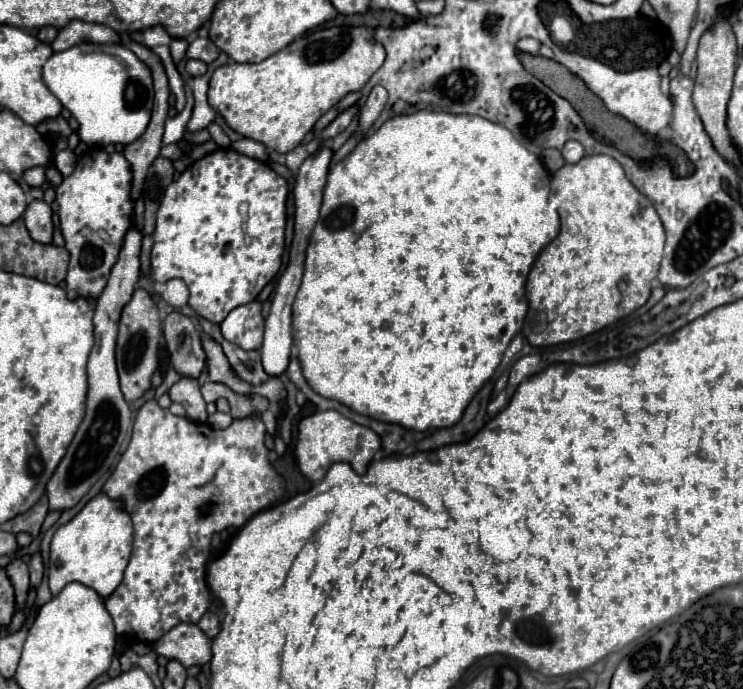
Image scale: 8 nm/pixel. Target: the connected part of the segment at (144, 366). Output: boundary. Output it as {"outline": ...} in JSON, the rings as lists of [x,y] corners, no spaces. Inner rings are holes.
{"outline":[[[137,288],[133,292],[131,302],[123,308],[123,314],[121,314],[119,338],[117,338],[117,356],[115,356],[121,392],[123,392],[127,402],[139,400],[151,388],[151,376],[157,370],[159,338],[161,338],[159,310],[147,292]]]}

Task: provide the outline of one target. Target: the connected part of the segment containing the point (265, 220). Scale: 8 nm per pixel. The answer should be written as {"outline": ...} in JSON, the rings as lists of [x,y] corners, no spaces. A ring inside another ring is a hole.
{"outline":[[[215,150],[203,156],[187,166],[181,178],[165,190],[153,232],[151,278],[157,282],[181,278],[191,292],[189,306],[209,322],[221,324],[229,310],[253,302],[263,286],[279,272],[285,248],[285,198],[287,182],[267,164],[235,150]],[[241,202],[249,202],[249,218],[245,224],[241,224],[239,214]]]}

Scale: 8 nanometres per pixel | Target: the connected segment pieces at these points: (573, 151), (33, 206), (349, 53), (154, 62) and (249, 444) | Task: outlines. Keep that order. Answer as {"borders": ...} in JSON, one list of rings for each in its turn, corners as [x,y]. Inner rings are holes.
{"borders":[[[[569,140],[569,142],[565,142],[561,154],[563,154],[565,162],[571,162],[573,164],[573,162],[579,162],[585,152],[583,152],[583,146],[577,140]]],[[[33,200],[25,214],[23,214],[23,220],[25,220],[25,226],[31,234],[31,238],[35,242],[51,242],[51,236],[53,236],[53,218],[51,218],[51,206],[43,200]]],[[[349,28],[315,30],[257,64],[233,62],[217,68],[209,82],[209,104],[235,132],[253,138],[267,148],[277,148],[277,152],[289,152],[301,144],[305,134],[331,106],[335,106],[345,94],[359,92],[369,82],[373,72],[383,64],[383,60],[385,50],[379,42],[373,40],[373,30],[369,28],[367,34],[363,28],[353,28],[353,32]]],[[[123,38],[121,44],[127,46],[129,50],[133,50],[133,52],[135,52],[135,54],[137,54],[137,56],[151,68],[151,72],[153,72],[153,82],[155,82],[155,106],[153,106],[153,118],[151,118],[147,130],[145,130],[135,142],[131,142],[131,144],[127,144],[127,146],[123,148],[123,156],[125,156],[125,158],[131,162],[131,166],[133,166],[133,176],[135,176],[135,178],[133,178],[133,198],[137,198],[139,192],[141,192],[143,180],[145,180],[145,172],[147,172],[147,168],[151,166],[151,162],[159,156],[159,150],[161,150],[163,124],[165,124],[167,110],[169,110],[169,104],[167,104],[167,100],[169,100],[169,84],[167,84],[167,76],[165,76],[165,70],[163,70],[163,66],[161,66],[161,60],[159,60],[149,48],[145,48],[145,46],[137,44],[137,42],[131,42],[131,40],[127,40],[127,38]]],[[[147,400],[137,416],[135,416],[135,422],[133,422],[133,434],[131,434],[131,442],[127,446],[127,450],[123,452],[115,472],[111,474],[111,478],[105,482],[103,486],[103,492],[107,496],[111,496],[113,500],[123,500],[125,502],[125,510],[131,514],[133,518],[133,526],[135,526],[135,540],[133,540],[133,552],[131,552],[131,560],[125,568],[125,576],[123,576],[123,582],[115,588],[113,594],[109,594],[105,598],[105,606],[115,622],[115,630],[119,636],[133,636],[137,640],[143,640],[143,642],[157,642],[163,634],[167,634],[173,626],[181,624],[181,622],[193,622],[197,624],[201,620],[201,616],[205,614],[205,610],[209,608],[209,600],[211,600],[211,590],[207,586],[207,562],[209,562],[209,544],[211,544],[211,538],[215,532],[221,532],[229,526],[235,526],[235,528],[241,528],[247,524],[247,520],[251,516],[255,516],[257,512],[265,510],[265,508],[273,508],[275,504],[279,504],[283,500],[283,494],[285,494],[285,480],[277,474],[277,470],[273,468],[271,460],[269,460],[269,450],[265,448],[265,424],[261,420],[261,414],[259,412],[253,412],[245,418],[235,418],[233,424],[225,430],[215,430],[211,428],[209,424],[199,424],[199,422],[189,422],[189,418],[185,416],[175,416],[171,414],[169,410],[161,408],[157,404],[157,400]]]]}

